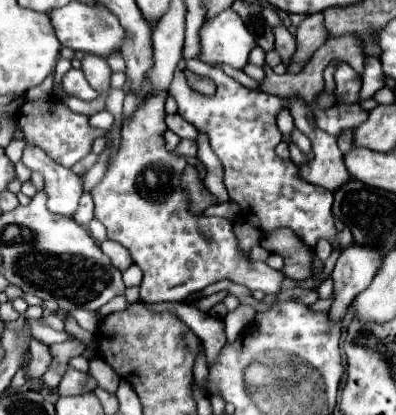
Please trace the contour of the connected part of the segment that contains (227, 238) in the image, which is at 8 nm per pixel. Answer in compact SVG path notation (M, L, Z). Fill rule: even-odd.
M155 94L123 126L121 144L99 186L93 190L95 218L107 228L107 238L123 244L135 264L143 270L141 302L181 302L191 292L203 290L219 280L243 284L265 294L279 292L285 278L265 262L251 260L237 242L233 222L227 218L191 214L189 196L181 186L179 174L187 160L165 146L165 98Z

